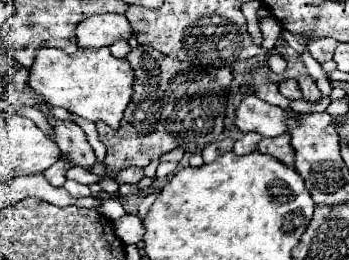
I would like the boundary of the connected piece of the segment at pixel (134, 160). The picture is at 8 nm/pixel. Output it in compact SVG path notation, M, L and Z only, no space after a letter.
M142 45L132 49L126 59L134 67L134 93L126 107L122 125L120 125L120 129L112 129L112 127L106 127L106 123L96 123L100 141L106 147L106 157L104 157L106 177L114 179L116 173L126 167L146 167L152 159L158 159L160 155L164 155L176 147L180 147L188 153L198 153L208 143L214 143L218 139L218 135L224 129L226 103L228 103L230 83L234 79L234 73L230 67L224 67L224 69L194 67L190 63L174 61L174 59L162 55L160 51L154 51L152 47L142 47Z

